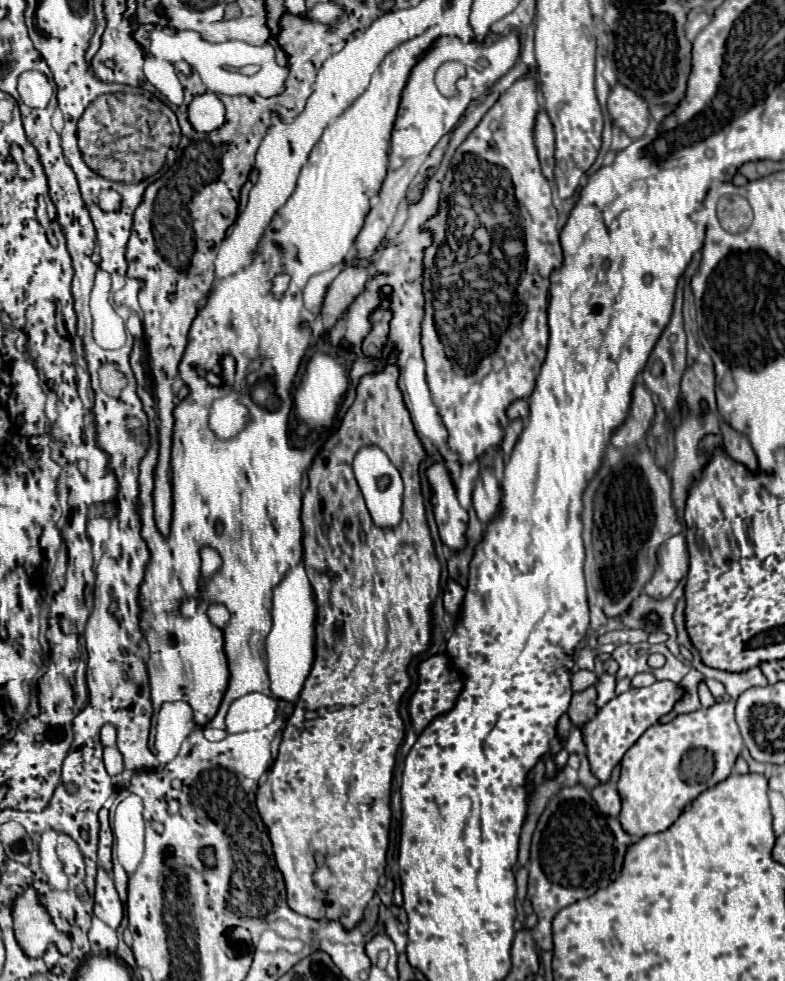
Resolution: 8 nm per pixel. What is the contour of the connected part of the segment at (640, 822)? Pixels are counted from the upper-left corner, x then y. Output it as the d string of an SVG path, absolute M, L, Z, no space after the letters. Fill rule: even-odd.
M718 701L708 709L702 707L698 711L674 717L670 723L656 723L648 727L642 733L642 737L622 757L622 773L618 779L622 811L618 819L624 831L628 831L634 837L666 831L680 817L686 805L690 805L702 791L718 785L732 773L732 767L742 751L742 745L742 735L734 719L734 701Z

